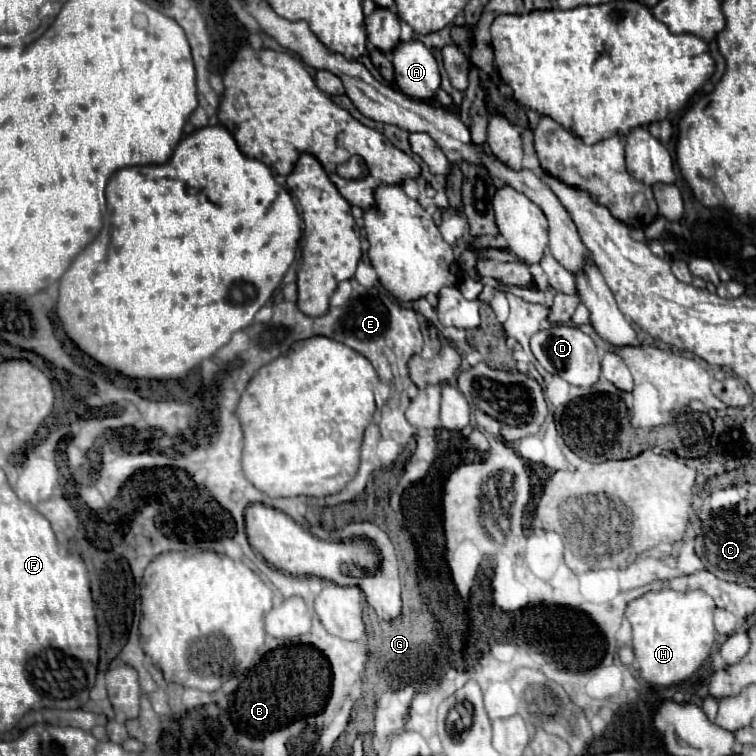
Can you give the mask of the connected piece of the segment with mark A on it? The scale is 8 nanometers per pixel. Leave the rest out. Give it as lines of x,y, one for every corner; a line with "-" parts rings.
417,40
401,42
393,50
395,84
399,90
419,102
435,100
441,88
439,66
433,54

